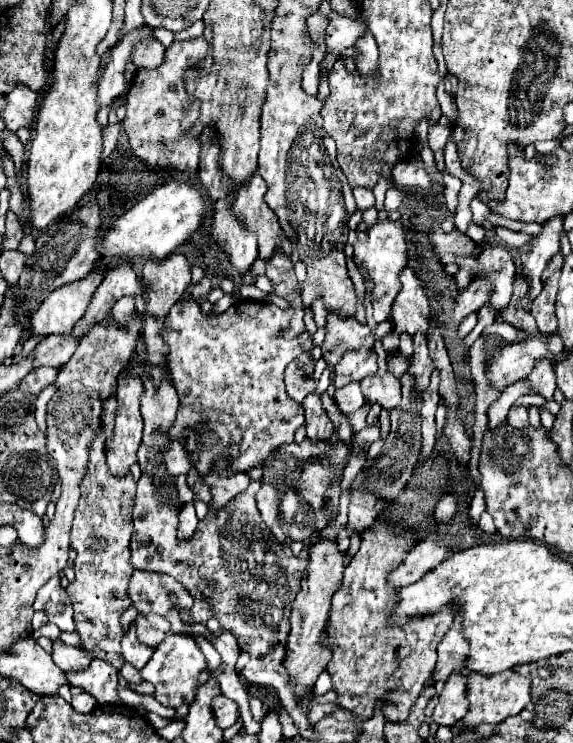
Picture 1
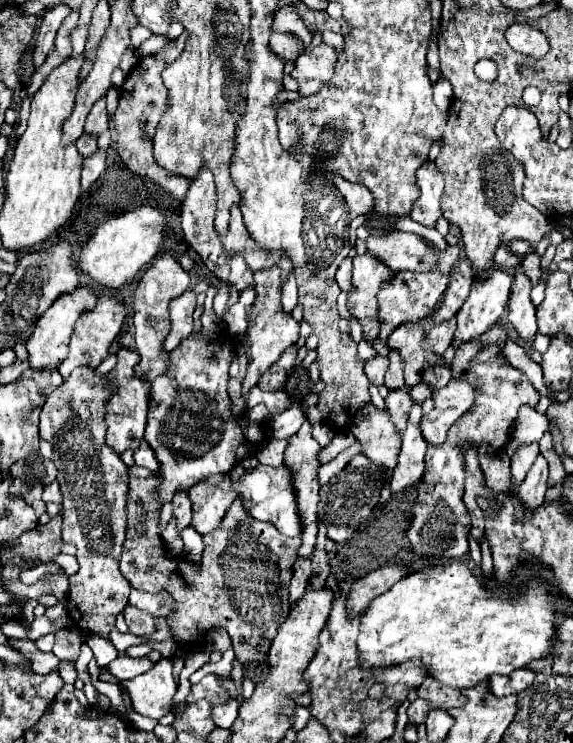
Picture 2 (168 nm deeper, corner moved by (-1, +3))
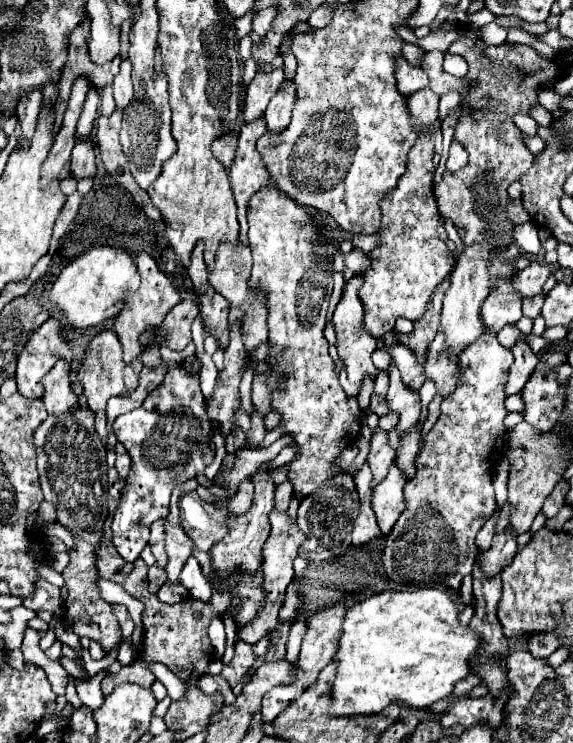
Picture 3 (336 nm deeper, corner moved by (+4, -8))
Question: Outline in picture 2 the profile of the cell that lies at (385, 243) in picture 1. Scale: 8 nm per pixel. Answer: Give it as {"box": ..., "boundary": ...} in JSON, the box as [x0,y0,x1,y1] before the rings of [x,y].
{"box":[348,253,396,343],"boundary":[[[372,253],[354,257],[354,289],[348,291],[348,309],[362,323],[364,339],[368,343],[372,343],[380,331],[376,295],[384,283],[394,279],[394,275],[396,271]]]}

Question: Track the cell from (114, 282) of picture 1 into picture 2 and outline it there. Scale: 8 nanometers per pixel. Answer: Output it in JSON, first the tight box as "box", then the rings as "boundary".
{"box":[58,295,128,379],"boundary":[[[112,295],[100,297],[96,307],[90,309],[88,313],[84,313],[76,321],[76,325],[74,325],[74,333],[72,333],[72,339],[70,339],[70,353],[58,365],[58,371],[62,373],[62,377],[68,379],[72,369],[76,369],[80,365],[94,365],[94,367],[98,367],[106,359],[106,355],[108,355],[108,347],[112,345],[112,341],[120,333],[126,315],[128,315],[128,307],[118,297],[112,297]]]}

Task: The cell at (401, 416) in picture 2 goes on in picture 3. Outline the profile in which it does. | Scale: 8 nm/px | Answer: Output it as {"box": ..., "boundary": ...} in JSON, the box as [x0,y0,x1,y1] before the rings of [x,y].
{"box":[367,428,395,484],"boundary":[[[375,428],[373,440],[371,440],[371,450],[367,456],[367,464],[373,472],[371,484],[379,484],[387,476],[393,458],[395,458],[395,450],[387,444],[387,432]]]}

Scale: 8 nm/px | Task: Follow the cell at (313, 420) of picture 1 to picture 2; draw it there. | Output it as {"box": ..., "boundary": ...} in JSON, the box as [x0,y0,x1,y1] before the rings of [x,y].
{"box":[284,421,322,557],"boundary":[[[304,421],[304,425],[300,427],[300,431],[290,437],[290,445],[284,453],[284,461],[286,465],[290,465],[290,469],[296,473],[296,495],[298,495],[298,505],[300,505],[300,515],[304,521],[304,533],[302,533],[302,547],[298,551],[300,557],[308,557],[314,551],[316,545],[316,533],[318,533],[318,499],[320,499],[320,481],[318,481],[318,469],[320,469],[320,455],[322,447],[320,443],[312,437],[312,423]]]}

